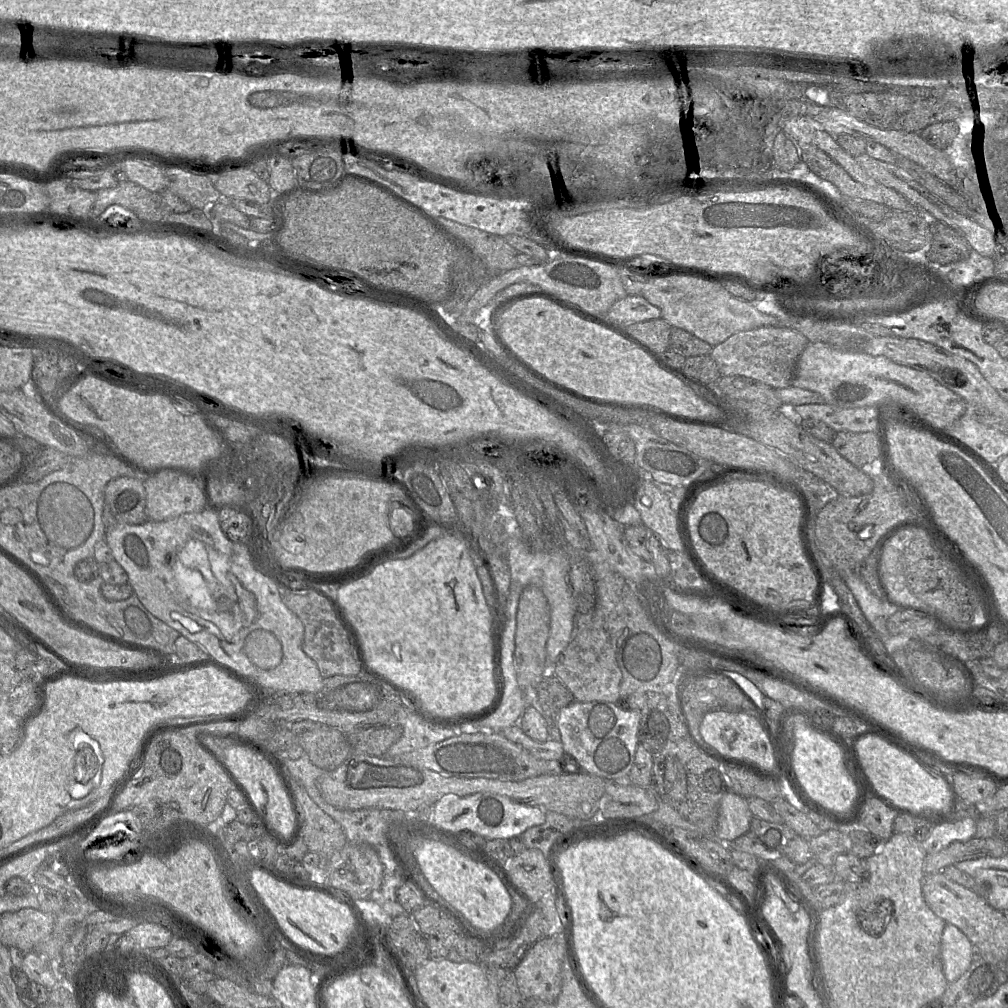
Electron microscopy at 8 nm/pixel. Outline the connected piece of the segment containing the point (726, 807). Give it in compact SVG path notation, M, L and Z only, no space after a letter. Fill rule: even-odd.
M727 792L720 801L714 838L730 844L749 831L752 818L747 799L734 792Z

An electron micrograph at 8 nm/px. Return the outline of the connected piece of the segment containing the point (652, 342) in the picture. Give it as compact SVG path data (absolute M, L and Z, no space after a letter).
M662 317L633 324L624 324L624 326L631 335L658 354L662 354L670 347L672 326Z

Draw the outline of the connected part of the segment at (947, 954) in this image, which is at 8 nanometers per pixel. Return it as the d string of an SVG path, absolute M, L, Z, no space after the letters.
M946 923L941 936L942 971L948 983L957 980L971 964L972 944L956 926Z

